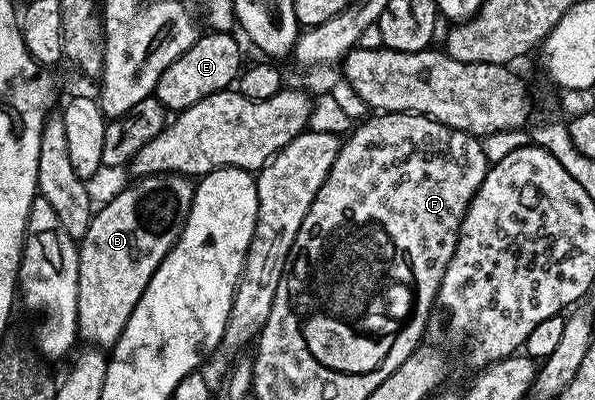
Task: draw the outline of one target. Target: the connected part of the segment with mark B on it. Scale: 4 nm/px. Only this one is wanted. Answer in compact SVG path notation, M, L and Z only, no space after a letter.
M151 173L147 177L135 179L132 182L132 185L128 189L121 190L112 201L107 201L100 209L98 206L94 210L91 222L89 223L89 231L85 231L82 241L78 242L79 282L77 283L77 323L79 324L79 337L82 340L87 340L86 344L91 347L114 347L117 339L121 339L121 335L125 331L125 323L129 323L129 315L133 315L133 307L137 307L137 299L141 299L145 287L149 287L149 279L153 279L153 271L157 271L157 267L161 267L161 259L165 259L165 255L169 255L169 251L177 243L177 239L189 219L189 211L193 203L195 185L192 178L183 177L180 173Z

